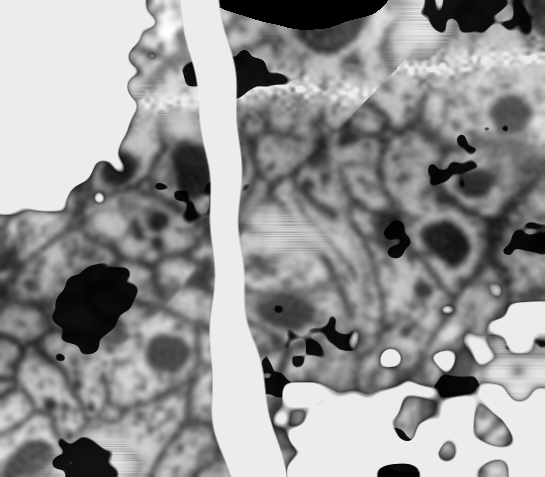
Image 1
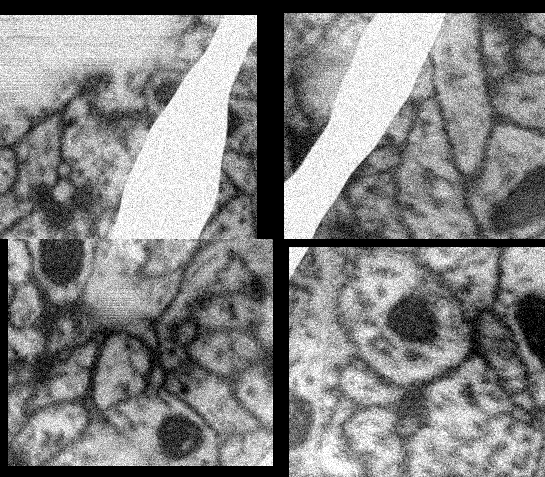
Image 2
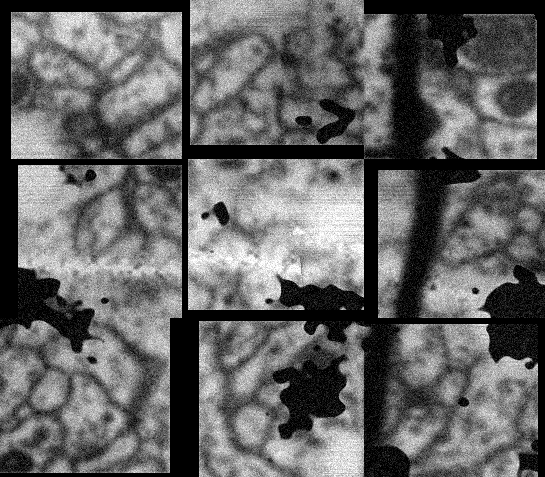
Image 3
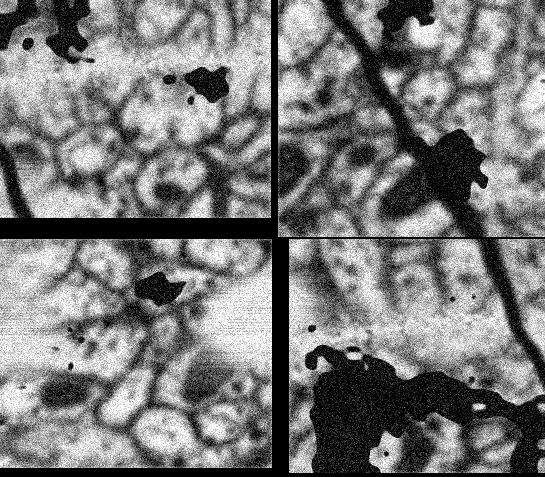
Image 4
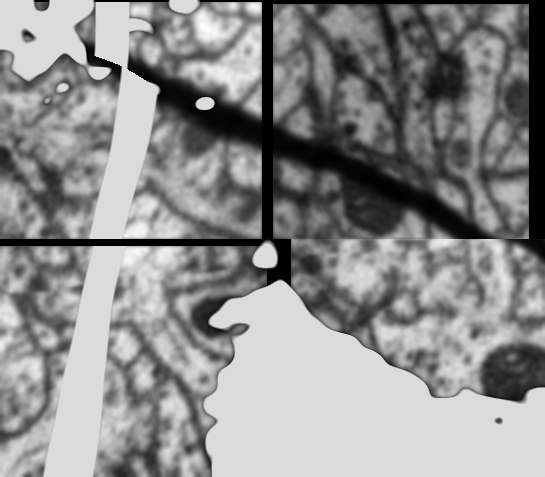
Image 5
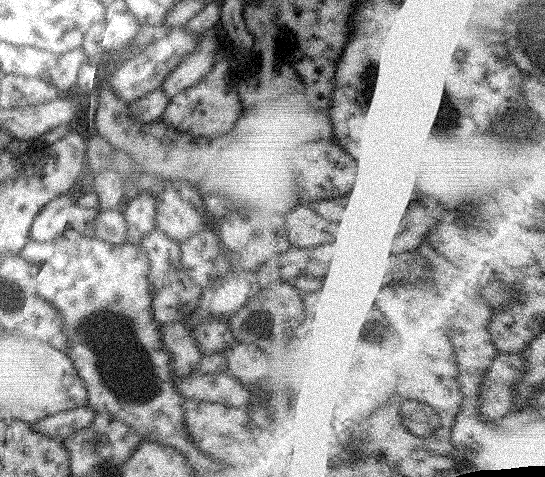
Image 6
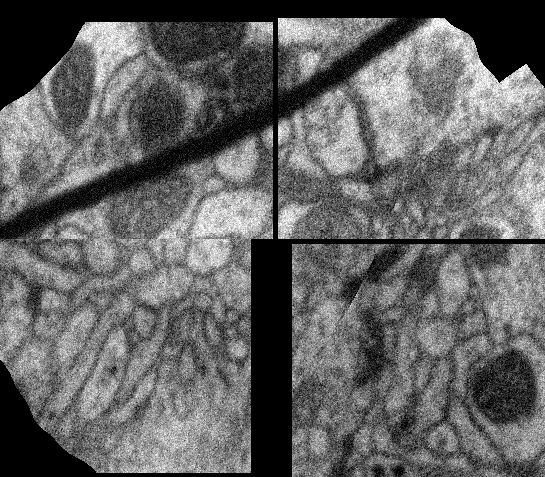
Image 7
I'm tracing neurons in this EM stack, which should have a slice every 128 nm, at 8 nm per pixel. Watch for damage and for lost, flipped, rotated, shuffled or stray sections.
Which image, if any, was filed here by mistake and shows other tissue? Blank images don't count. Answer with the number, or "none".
7

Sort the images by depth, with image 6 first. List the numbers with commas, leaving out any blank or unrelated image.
6, 3, 5, 1, 2, 4

